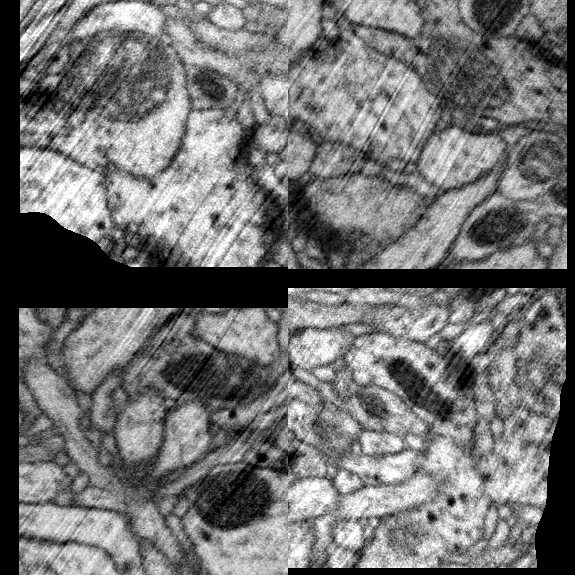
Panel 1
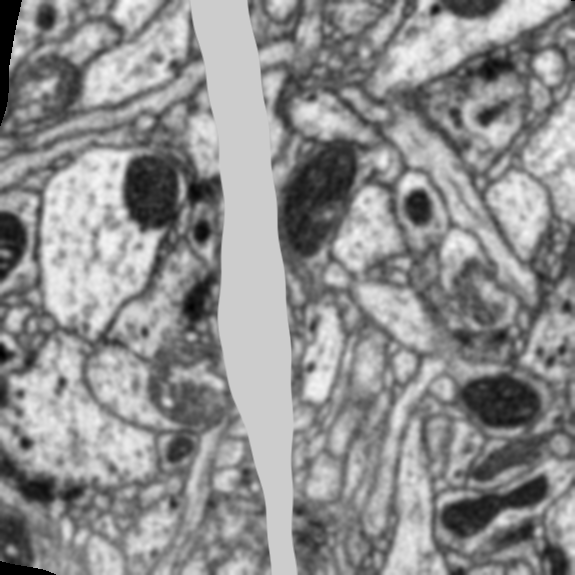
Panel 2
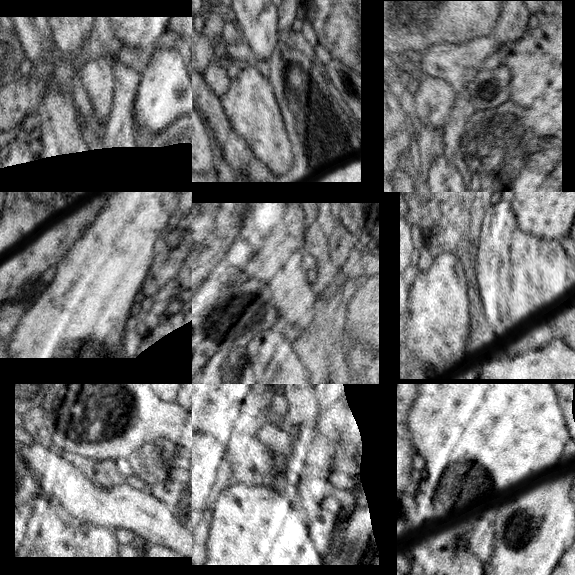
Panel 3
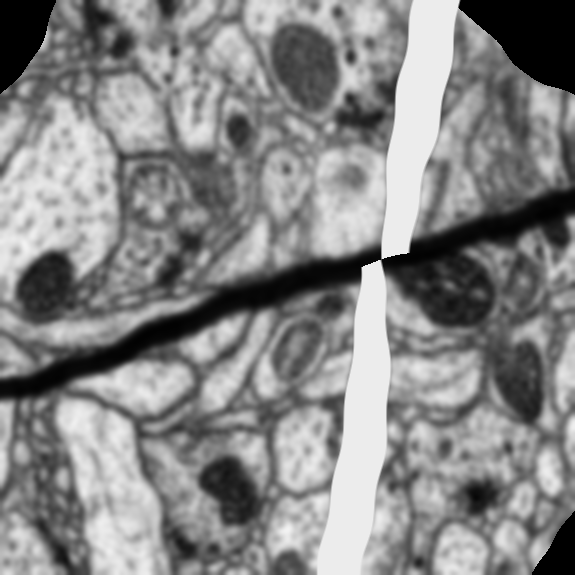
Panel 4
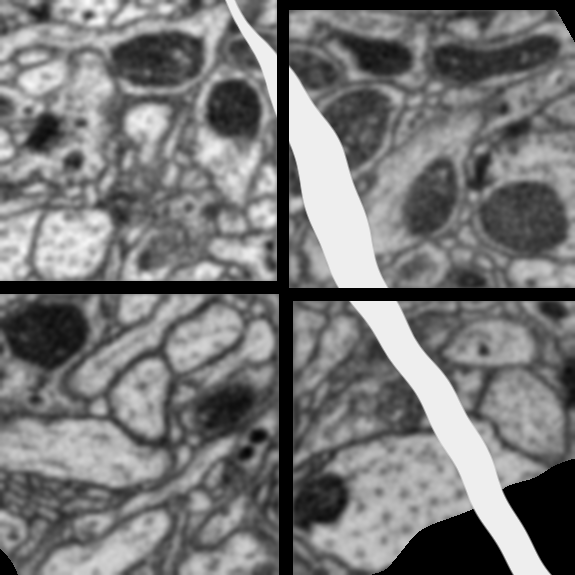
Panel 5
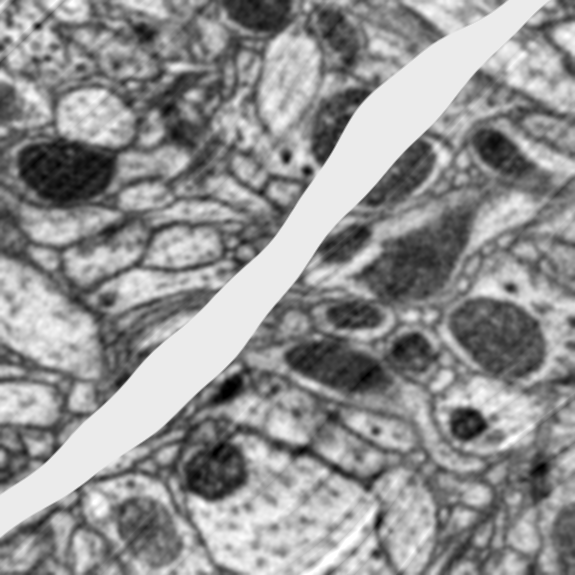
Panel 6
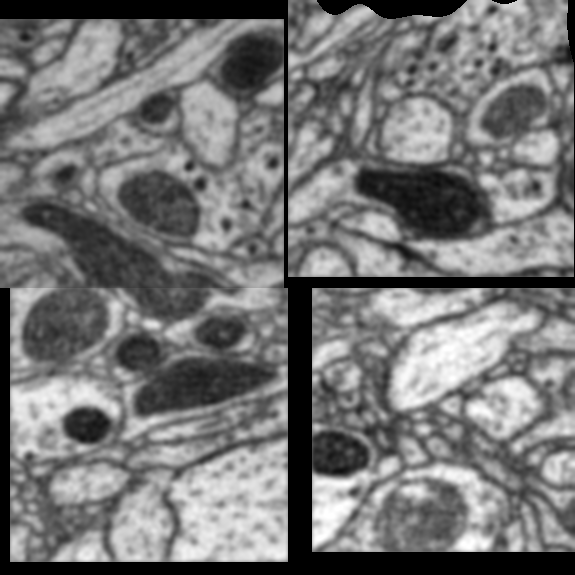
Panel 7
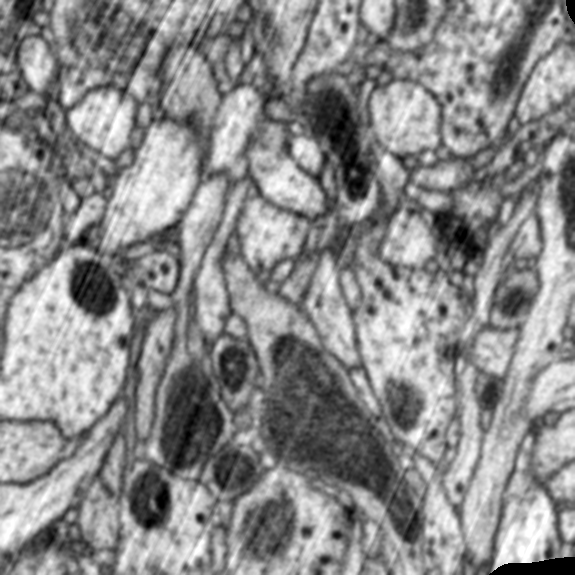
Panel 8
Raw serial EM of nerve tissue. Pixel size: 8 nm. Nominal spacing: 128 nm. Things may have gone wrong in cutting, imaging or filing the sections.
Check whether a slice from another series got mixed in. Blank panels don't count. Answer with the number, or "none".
none

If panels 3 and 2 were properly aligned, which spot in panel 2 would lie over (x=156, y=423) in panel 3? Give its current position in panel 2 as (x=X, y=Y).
(x=461, y=359)

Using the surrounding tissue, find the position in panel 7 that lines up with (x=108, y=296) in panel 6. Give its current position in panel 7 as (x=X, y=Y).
(x=420, y=313)

